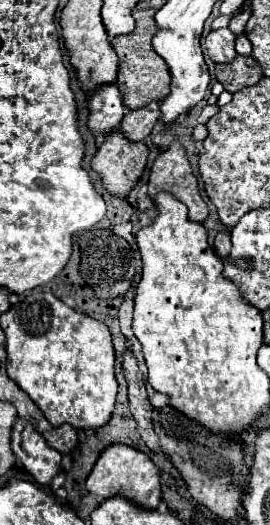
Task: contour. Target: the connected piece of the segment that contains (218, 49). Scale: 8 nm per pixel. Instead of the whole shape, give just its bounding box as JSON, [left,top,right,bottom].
[205,28,235,62]

